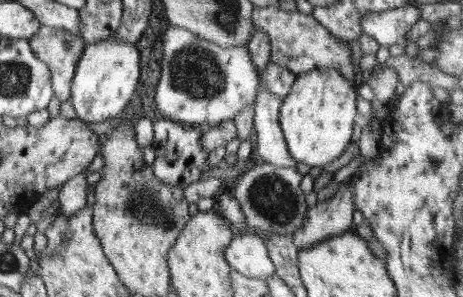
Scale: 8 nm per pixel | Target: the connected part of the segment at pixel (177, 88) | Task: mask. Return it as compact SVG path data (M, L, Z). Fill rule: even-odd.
M171 24L161 38L161 48L163 48L163 57L161 58L161 76L155 88L155 106L163 118L188 127L207 128L225 120L234 120L246 106L250 104L254 106L260 84L264 84L269 92L284 99L297 77L286 66L271 61L271 58L265 65L264 71L260 73L247 45L221 46L193 34L190 30Z

